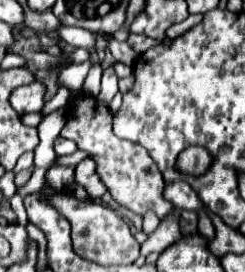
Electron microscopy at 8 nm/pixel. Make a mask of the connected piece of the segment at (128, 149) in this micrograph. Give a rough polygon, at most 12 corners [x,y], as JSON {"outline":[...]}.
{"outline":[[73,99],[61,137],[95,161],[121,207],[175,211],[155,161],[113,135],[113,113]]}

